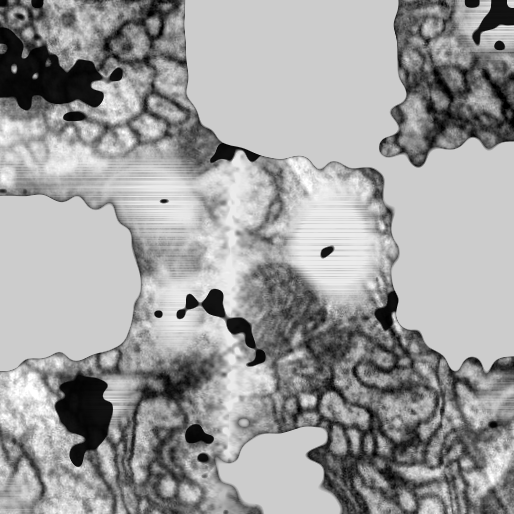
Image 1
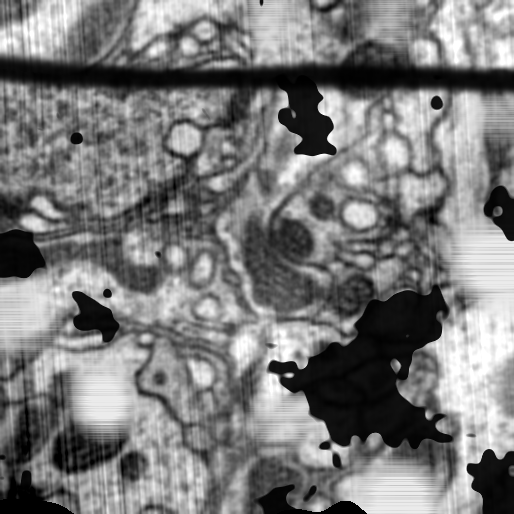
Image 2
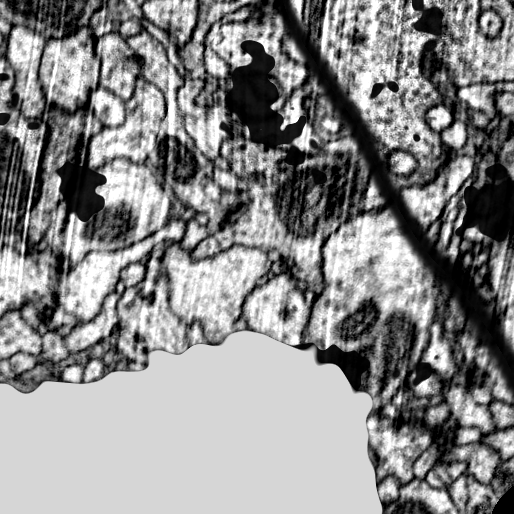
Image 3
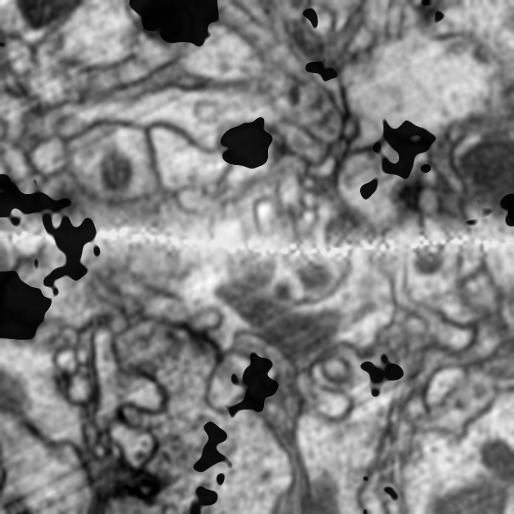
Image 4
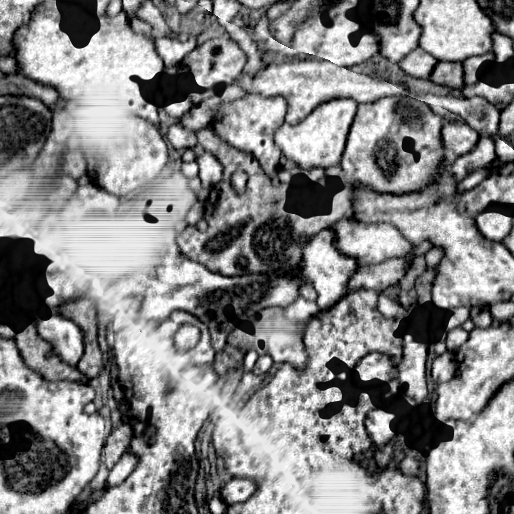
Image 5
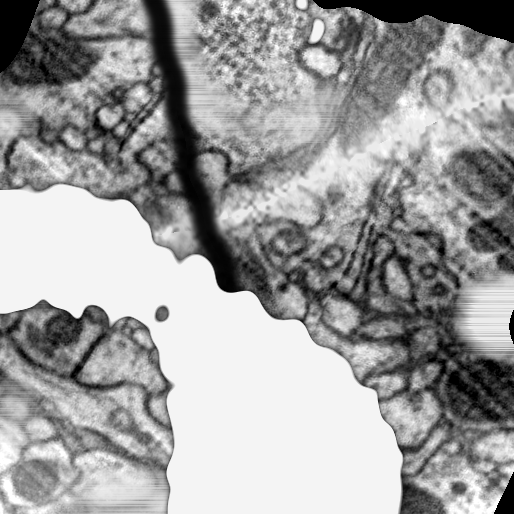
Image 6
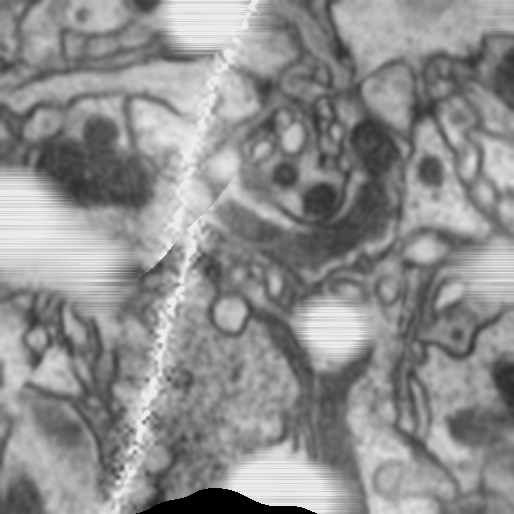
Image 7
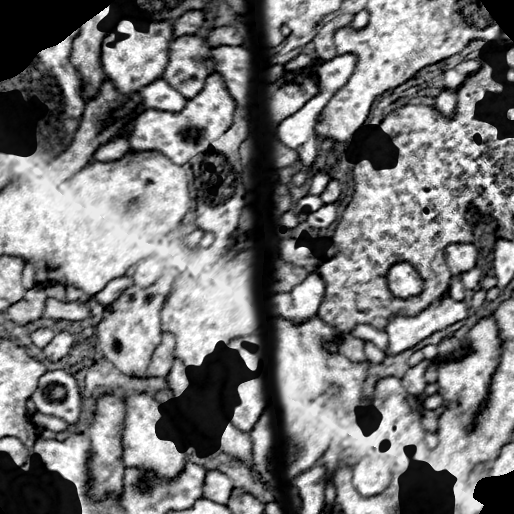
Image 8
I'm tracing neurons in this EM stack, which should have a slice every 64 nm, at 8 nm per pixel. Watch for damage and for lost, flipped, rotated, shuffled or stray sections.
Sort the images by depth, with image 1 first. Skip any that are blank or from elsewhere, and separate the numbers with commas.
1, 3, 8, 5, 4, 6, 7, 2

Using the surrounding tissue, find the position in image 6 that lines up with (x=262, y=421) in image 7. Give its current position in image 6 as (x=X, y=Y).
(x=293, y=85)

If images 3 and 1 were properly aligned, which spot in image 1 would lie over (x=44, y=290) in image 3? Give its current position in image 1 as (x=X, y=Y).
(x=450, y=97)

